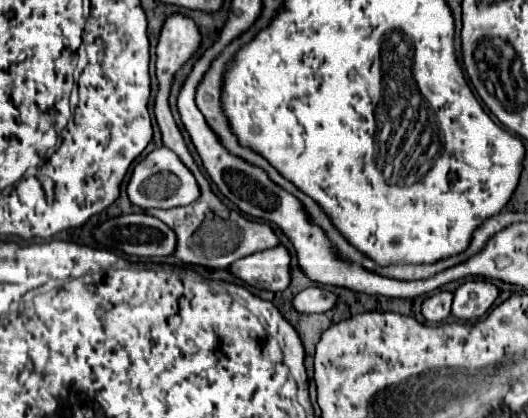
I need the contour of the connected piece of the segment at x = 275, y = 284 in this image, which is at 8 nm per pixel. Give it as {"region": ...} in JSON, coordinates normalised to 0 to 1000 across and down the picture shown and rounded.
{"region":[[[540,589],[483,603],[479,612],[449,622],[438,651],[483,689],[532,699],[551,675],[551,608]]]}

